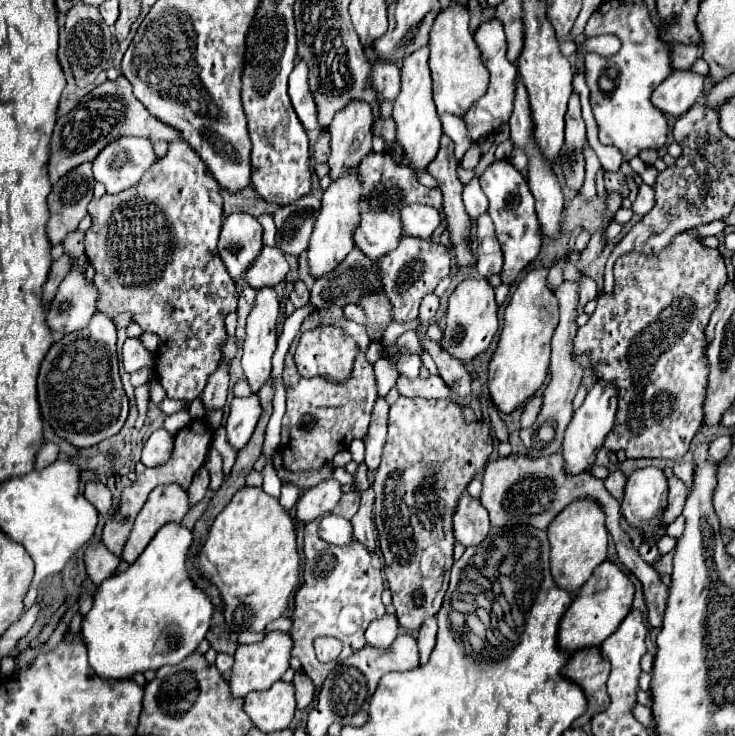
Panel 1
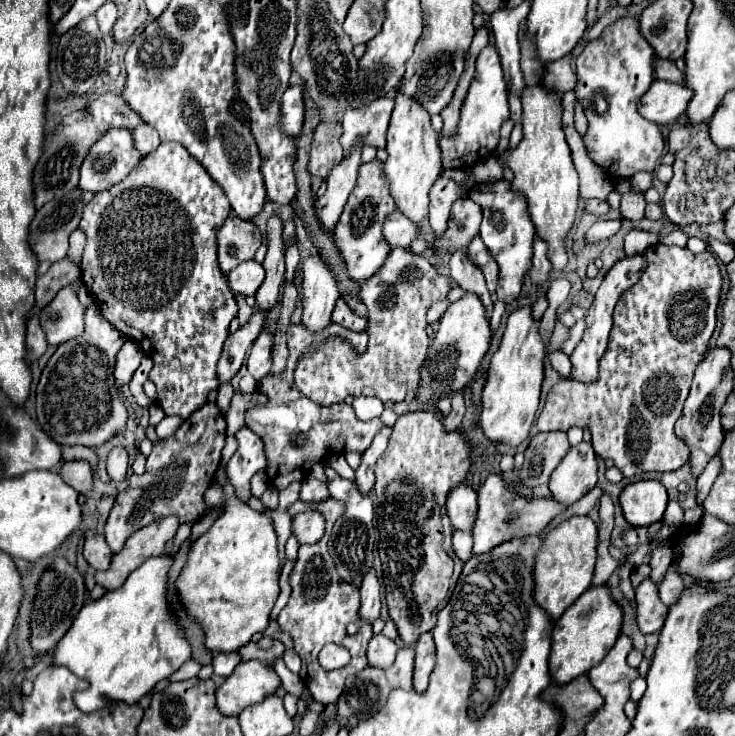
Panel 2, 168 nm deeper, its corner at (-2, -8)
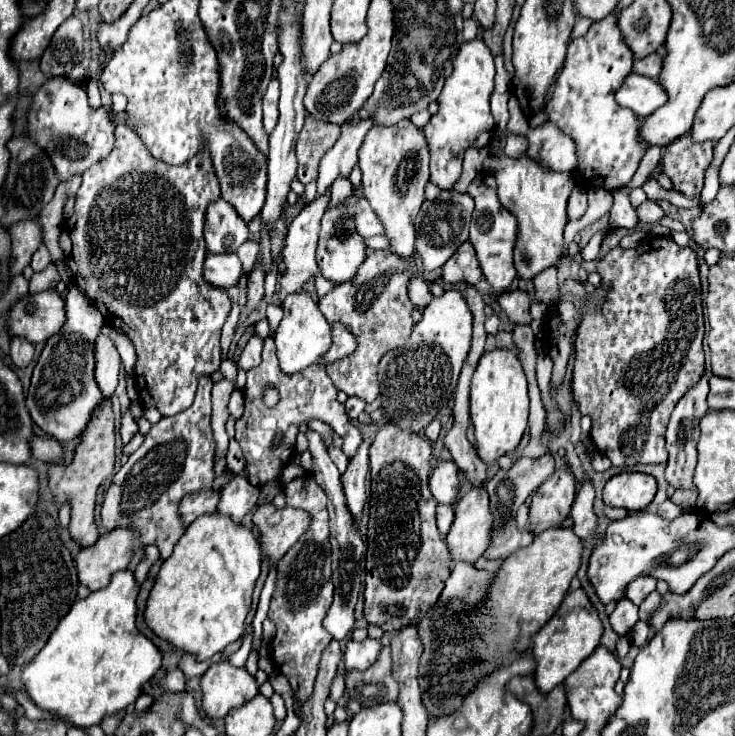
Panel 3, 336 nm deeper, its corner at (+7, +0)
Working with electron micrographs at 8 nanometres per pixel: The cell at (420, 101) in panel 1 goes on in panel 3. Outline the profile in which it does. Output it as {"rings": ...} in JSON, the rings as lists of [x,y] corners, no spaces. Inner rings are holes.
{"rings":[[[411,120],[393,126],[375,124],[359,150],[359,168],[363,172],[363,196],[379,214],[385,236],[391,240],[391,252],[411,258],[415,242],[415,218],[425,200],[423,190],[429,182],[429,148],[421,128]]]}

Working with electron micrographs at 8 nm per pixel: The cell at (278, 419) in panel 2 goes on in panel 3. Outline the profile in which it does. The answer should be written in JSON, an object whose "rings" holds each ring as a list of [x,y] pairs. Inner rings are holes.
{"rings":[[[341,322],[331,324],[331,336],[333,336],[333,344],[331,344],[329,352],[325,352],[319,358],[319,362],[315,362],[311,368],[305,368],[295,374],[281,372],[279,362],[277,362],[275,340],[273,340],[273,336],[267,336],[265,348],[263,348],[263,362],[257,368],[247,370],[247,382],[243,388],[245,412],[235,424],[235,432],[237,432],[235,440],[239,442],[243,456],[247,460],[245,474],[253,486],[265,486],[279,478],[279,472],[293,460],[295,438],[299,434],[299,426],[307,424],[309,420],[315,420],[315,418],[327,422],[343,438],[343,452],[347,458],[351,458],[357,452],[357,448],[363,440],[363,434],[361,434],[359,426],[355,426],[353,420],[347,416],[345,406],[341,402],[337,402],[337,388],[325,374],[325,366],[329,362],[337,362],[337,360],[349,356],[351,352],[355,352],[357,338],[345,324],[341,326]],[[265,384],[273,384],[279,388],[281,400],[273,408],[267,408],[261,400],[261,388]]]}

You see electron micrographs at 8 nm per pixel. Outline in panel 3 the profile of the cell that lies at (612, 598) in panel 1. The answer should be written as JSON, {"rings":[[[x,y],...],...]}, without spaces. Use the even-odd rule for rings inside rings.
{"rings":[[[583,588],[565,596],[553,618],[533,636],[533,658],[537,662],[535,668],[535,684],[541,692],[549,692],[559,686],[593,650],[599,646],[603,634],[603,624],[599,620],[597,610],[589,602]]]}

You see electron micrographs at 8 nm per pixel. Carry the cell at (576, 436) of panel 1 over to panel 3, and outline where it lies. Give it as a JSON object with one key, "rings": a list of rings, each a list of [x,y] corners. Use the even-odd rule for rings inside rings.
{"rings":[[[569,466],[557,468],[535,492],[529,518],[533,522],[533,532],[561,526],[569,516],[571,504],[575,500],[577,480]]]}

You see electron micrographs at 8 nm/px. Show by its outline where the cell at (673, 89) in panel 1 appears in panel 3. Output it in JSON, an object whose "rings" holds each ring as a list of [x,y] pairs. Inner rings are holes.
{"rings":[[[633,72],[625,78],[615,98],[621,106],[631,108],[639,118],[647,118],[667,102],[667,92],[659,80]]]}

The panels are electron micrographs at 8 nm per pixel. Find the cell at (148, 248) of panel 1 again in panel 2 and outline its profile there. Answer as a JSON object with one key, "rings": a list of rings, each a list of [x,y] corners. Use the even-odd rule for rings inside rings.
{"rings":[[[178,142],[160,144],[154,152],[146,154],[140,160],[140,166],[136,166],[136,170],[132,170],[132,174],[128,174],[128,178],[124,178],[124,182],[118,182],[118,186],[112,186],[106,192],[96,192],[94,198],[84,206],[84,214],[80,220],[80,230],[86,234],[86,250],[84,250],[84,258],[82,258],[82,280],[92,290],[94,298],[98,300],[102,316],[116,330],[120,330],[128,340],[138,342],[142,346],[142,350],[146,352],[146,356],[152,358],[154,368],[150,370],[150,380],[156,384],[156,404],[166,412],[166,416],[180,416],[182,420],[188,418],[192,412],[196,412],[200,406],[206,404],[208,392],[218,388],[218,384],[220,384],[216,380],[216,364],[220,360],[222,346],[228,338],[228,326],[238,312],[234,294],[228,288],[228,282],[222,276],[222,272],[218,268],[218,260],[216,260],[216,232],[228,218],[230,210],[232,208],[230,208],[230,202],[228,202],[224,190],[212,180],[212,176],[204,170],[204,166],[200,166]]]}

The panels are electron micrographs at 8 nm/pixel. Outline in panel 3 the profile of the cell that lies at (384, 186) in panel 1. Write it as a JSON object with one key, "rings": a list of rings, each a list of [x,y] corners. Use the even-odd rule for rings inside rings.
{"rings":[[[353,188],[353,192],[343,202],[327,208],[327,212],[323,214],[321,236],[319,236],[319,246],[317,246],[317,264],[319,264],[321,274],[327,280],[335,282],[335,284],[341,284],[341,282],[349,280],[351,276],[355,276],[357,268],[363,264],[363,260],[367,256],[365,238],[357,232],[357,228],[353,224],[359,198],[363,198],[363,190],[361,188]]]}

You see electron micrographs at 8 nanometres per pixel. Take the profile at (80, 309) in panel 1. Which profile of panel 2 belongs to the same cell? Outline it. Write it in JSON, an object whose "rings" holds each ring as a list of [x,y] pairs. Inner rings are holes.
{"rings":[[[72,286],[62,288],[56,298],[40,312],[40,326],[46,340],[54,346],[68,342],[84,332],[84,306],[78,302]]]}

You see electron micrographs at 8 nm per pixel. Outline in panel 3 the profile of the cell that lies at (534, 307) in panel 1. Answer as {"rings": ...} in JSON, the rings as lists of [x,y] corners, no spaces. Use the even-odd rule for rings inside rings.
{"rings":[[[493,348],[485,352],[471,380],[471,422],[477,436],[477,454],[485,464],[495,462],[519,444],[527,428],[527,416],[527,378],[519,356],[509,348]]]}

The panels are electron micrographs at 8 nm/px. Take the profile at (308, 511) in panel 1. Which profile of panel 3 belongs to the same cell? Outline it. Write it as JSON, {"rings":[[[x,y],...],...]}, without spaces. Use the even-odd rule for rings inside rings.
{"rings":[[[261,504],[253,514],[253,524],[259,526],[259,538],[263,554],[269,554],[271,562],[279,560],[309,528],[311,516],[303,510],[273,508],[273,504]]]}

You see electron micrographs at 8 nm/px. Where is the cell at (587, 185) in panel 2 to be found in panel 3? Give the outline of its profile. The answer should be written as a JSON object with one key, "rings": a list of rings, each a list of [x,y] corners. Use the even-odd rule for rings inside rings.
{"rings":[[[545,122],[537,128],[527,130],[529,140],[529,154],[535,154],[541,162],[547,162],[551,170],[559,172],[573,172],[577,166],[577,150],[575,142],[563,134],[563,130],[553,124]]]}

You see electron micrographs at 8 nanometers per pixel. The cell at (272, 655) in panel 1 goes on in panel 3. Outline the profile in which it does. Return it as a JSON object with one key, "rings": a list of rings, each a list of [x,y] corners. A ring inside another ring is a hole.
{"rings":[[[227,662],[211,664],[201,676],[203,710],[209,718],[225,718],[227,712],[259,694],[257,678],[245,666],[233,668]]]}

